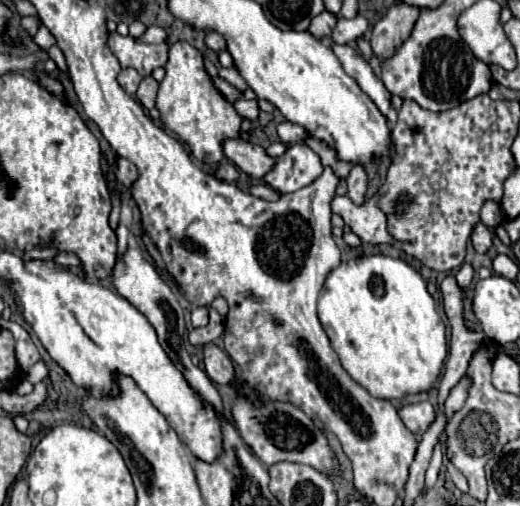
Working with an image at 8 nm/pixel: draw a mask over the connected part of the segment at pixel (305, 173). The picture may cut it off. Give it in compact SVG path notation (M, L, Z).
M294 143L278 157L276 167L262 181L278 193L292 193L310 185L322 175L322 169L320 157L306 143Z

